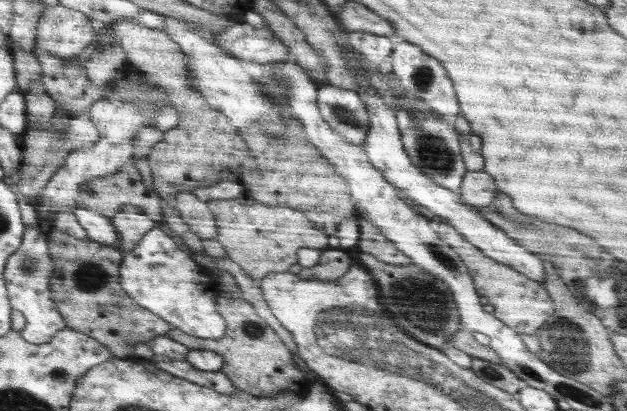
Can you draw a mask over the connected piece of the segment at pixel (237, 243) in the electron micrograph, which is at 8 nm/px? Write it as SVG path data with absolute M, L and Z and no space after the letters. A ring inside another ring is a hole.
M248 193L241 194L232 200L213 200L207 202L207 206L213 212L215 223L218 226L216 242L225 248L226 256L231 261L237 263L248 276L251 276L251 279L255 280L255 285L260 285L267 275L283 273L289 271L292 265L297 265L300 249L313 248L322 251L327 249L328 235L319 230L308 216L297 209L269 207L269 204L259 203L251 199Z

